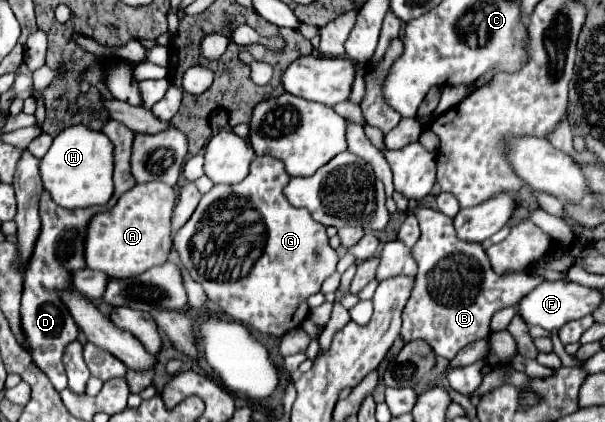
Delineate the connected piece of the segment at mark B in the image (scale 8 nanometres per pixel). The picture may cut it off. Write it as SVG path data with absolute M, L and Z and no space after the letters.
M442 192L438 196L438 210L426 206L418 206L414 210L422 230L420 240L412 248L418 262L418 274L412 296L402 312L400 334L406 342L418 338L428 340L438 356L452 360L466 344L490 334L490 318L496 310L516 306L520 298L524 298L544 278L536 272L514 272L508 276L498 276L490 268L488 256L480 244L468 244L456 238L452 218L458 214L460 204L450 192Z

